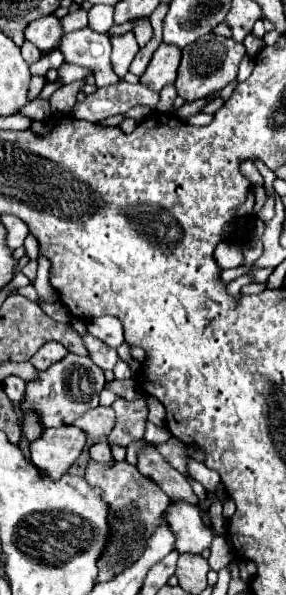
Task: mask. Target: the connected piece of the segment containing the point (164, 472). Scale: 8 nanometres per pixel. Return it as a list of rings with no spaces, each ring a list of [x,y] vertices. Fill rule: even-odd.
[[[144,448],[144,452],[138,454],[138,468],[144,472],[144,476],[150,476],[154,482],[158,482],[158,486],[162,486],[172,500],[186,500],[194,506],[200,504],[200,498],[194,494],[188,480],[154,448]]]

